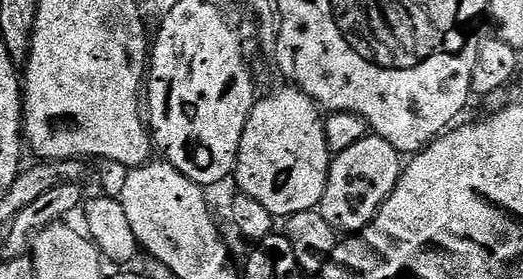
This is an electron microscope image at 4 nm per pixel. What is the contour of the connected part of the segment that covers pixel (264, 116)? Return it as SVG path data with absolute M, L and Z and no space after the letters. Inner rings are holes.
M284 84L281 90L259 99L252 107L242 132L242 144L236 157L234 182L237 182L239 193L248 194L258 200L267 212L277 219L287 220L291 214L315 210L320 205L326 190L328 170L331 168L332 155L326 144L324 118L321 107L310 96L306 96L297 86Z

